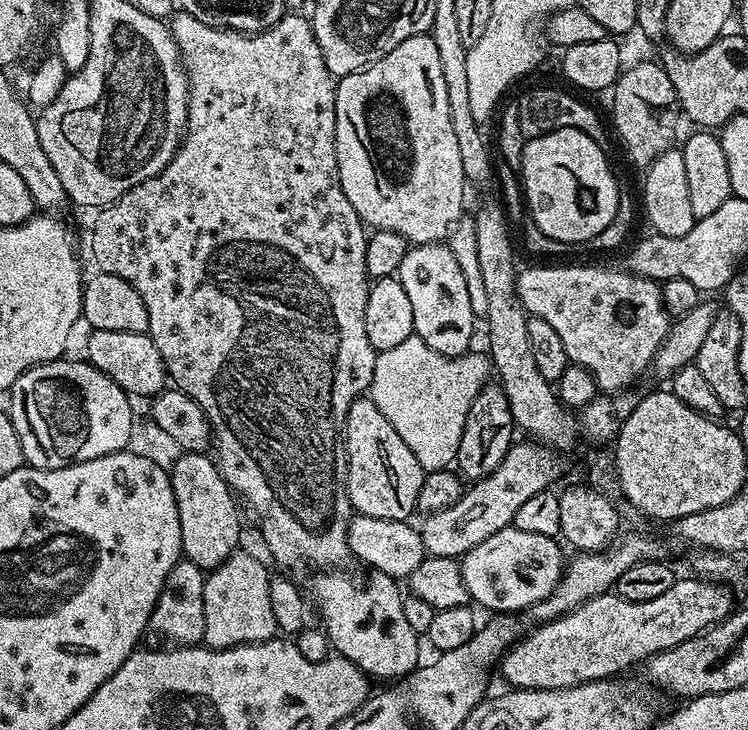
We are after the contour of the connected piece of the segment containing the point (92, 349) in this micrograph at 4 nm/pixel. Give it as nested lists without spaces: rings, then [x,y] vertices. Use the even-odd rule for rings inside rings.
[[[93,329],[86,342],[85,357],[98,370],[102,370],[129,397],[151,398],[164,391],[170,377],[158,346],[154,346],[147,332],[119,332],[118,330]]]

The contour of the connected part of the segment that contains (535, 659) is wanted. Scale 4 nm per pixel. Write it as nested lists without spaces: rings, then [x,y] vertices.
[[[677,578],[674,586],[666,590],[666,594],[661,594],[659,598],[650,598],[650,602],[630,602],[615,594],[605,594],[587,600],[582,606],[567,612],[565,616],[533,627],[504,653],[498,665],[498,672],[512,683],[509,685],[513,689],[573,688],[586,682],[619,677],[624,674],[620,672],[626,671],[631,664],[643,665],[649,656],[670,650],[732,615],[732,596],[720,582],[709,582],[704,578],[691,579]]]

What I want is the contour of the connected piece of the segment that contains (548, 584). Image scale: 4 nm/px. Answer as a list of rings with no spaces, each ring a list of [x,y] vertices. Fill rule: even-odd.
[[[511,526],[498,530],[498,534],[490,534],[486,542],[478,542],[478,546],[474,546],[466,555],[459,557],[462,582],[466,582],[471,603],[489,608],[489,613],[492,614],[520,614],[542,602],[556,589],[560,575],[564,573],[565,549],[556,543],[553,537],[546,534],[529,534],[527,530],[518,530]]]

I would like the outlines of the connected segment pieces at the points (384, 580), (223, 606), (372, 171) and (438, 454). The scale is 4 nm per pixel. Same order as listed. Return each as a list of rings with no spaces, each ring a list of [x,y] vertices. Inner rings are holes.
[[[336,570],[331,574],[320,574],[312,584],[312,592],[316,595],[314,608],[320,611],[324,633],[328,635],[329,645],[345,660],[354,662],[366,673],[369,678],[376,676],[384,682],[396,682],[407,677],[409,673],[416,671],[420,660],[420,644],[418,634],[410,630],[410,622],[406,622],[404,613],[405,597],[400,597],[400,588],[397,577],[387,576],[381,572],[369,571],[364,581],[355,580],[347,576],[344,570]]]
[[[237,550],[226,562],[211,569],[204,578],[202,606],[206,606],[206,634],[203,643],[207,647],[233,648],[235,644],[258,644],[273,639],[278,629],[274,622],[274,609],[270,606],[270,582],[268,568],[256,556]]]
[[[431,35],[406,38],[402,46],[394,46],[390,54],[368,68],[339,77],[336,157],[342,190],[369,229],[396,231],[413,245],[447,241],[448,233],[466,212],[466,181],[454,122],[450,118],[450,98],[446,98],[446,78],[442,78],[438,46],[434,46]]]
[[[413,334],[406,338],[406,342],[394,346],[394,350],[386,350],[377,355],[370,399],[378,406],[378,410],[382,410],[382,414],[386,414],[386,422],[390,422],[394,430],[398,430],[402,442],[410,446],[420,465],[428,472],[439,472],[455,461],[470,406],[489,380],[490,360],[487,355],[479,356],[476,350],[469,350],[462,356],[443,356],[438,354],[438,350],[430,350],[430,346],[422,342],[422,338]]]

